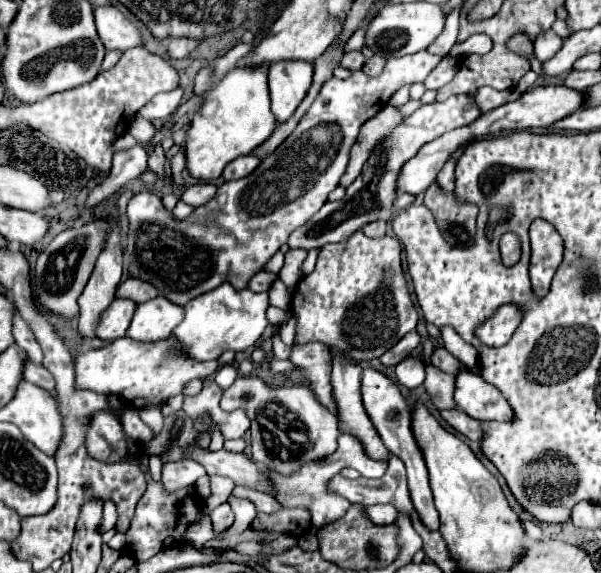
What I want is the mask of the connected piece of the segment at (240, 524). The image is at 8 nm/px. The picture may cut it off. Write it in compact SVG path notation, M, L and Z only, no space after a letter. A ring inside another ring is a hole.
M230 495L228 503L237 516L235 516L235 522L233 522L231 530L225 532L221 538L235 538L235 536L239 536L241 532L249 530L249 526L253 524L253 520L255 520L255 516L257 516L255 504L253 504L249 498L239 498L239 496Z

